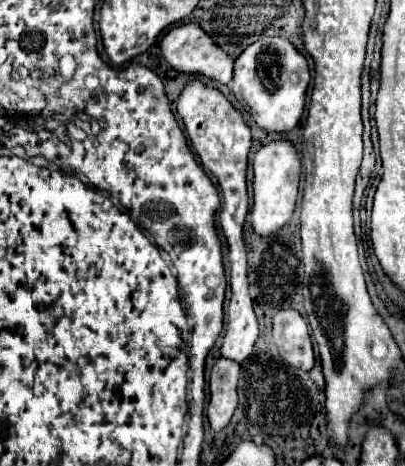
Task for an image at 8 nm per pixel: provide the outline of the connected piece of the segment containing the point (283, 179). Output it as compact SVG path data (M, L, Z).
M276 140L262 146L256 152L252 168L254 168L254 182L252 182L254 204L250 212L250 222L258 238L270 238L282 226L286 226L294 214L300 182L300 160L294 146L288 140Z

